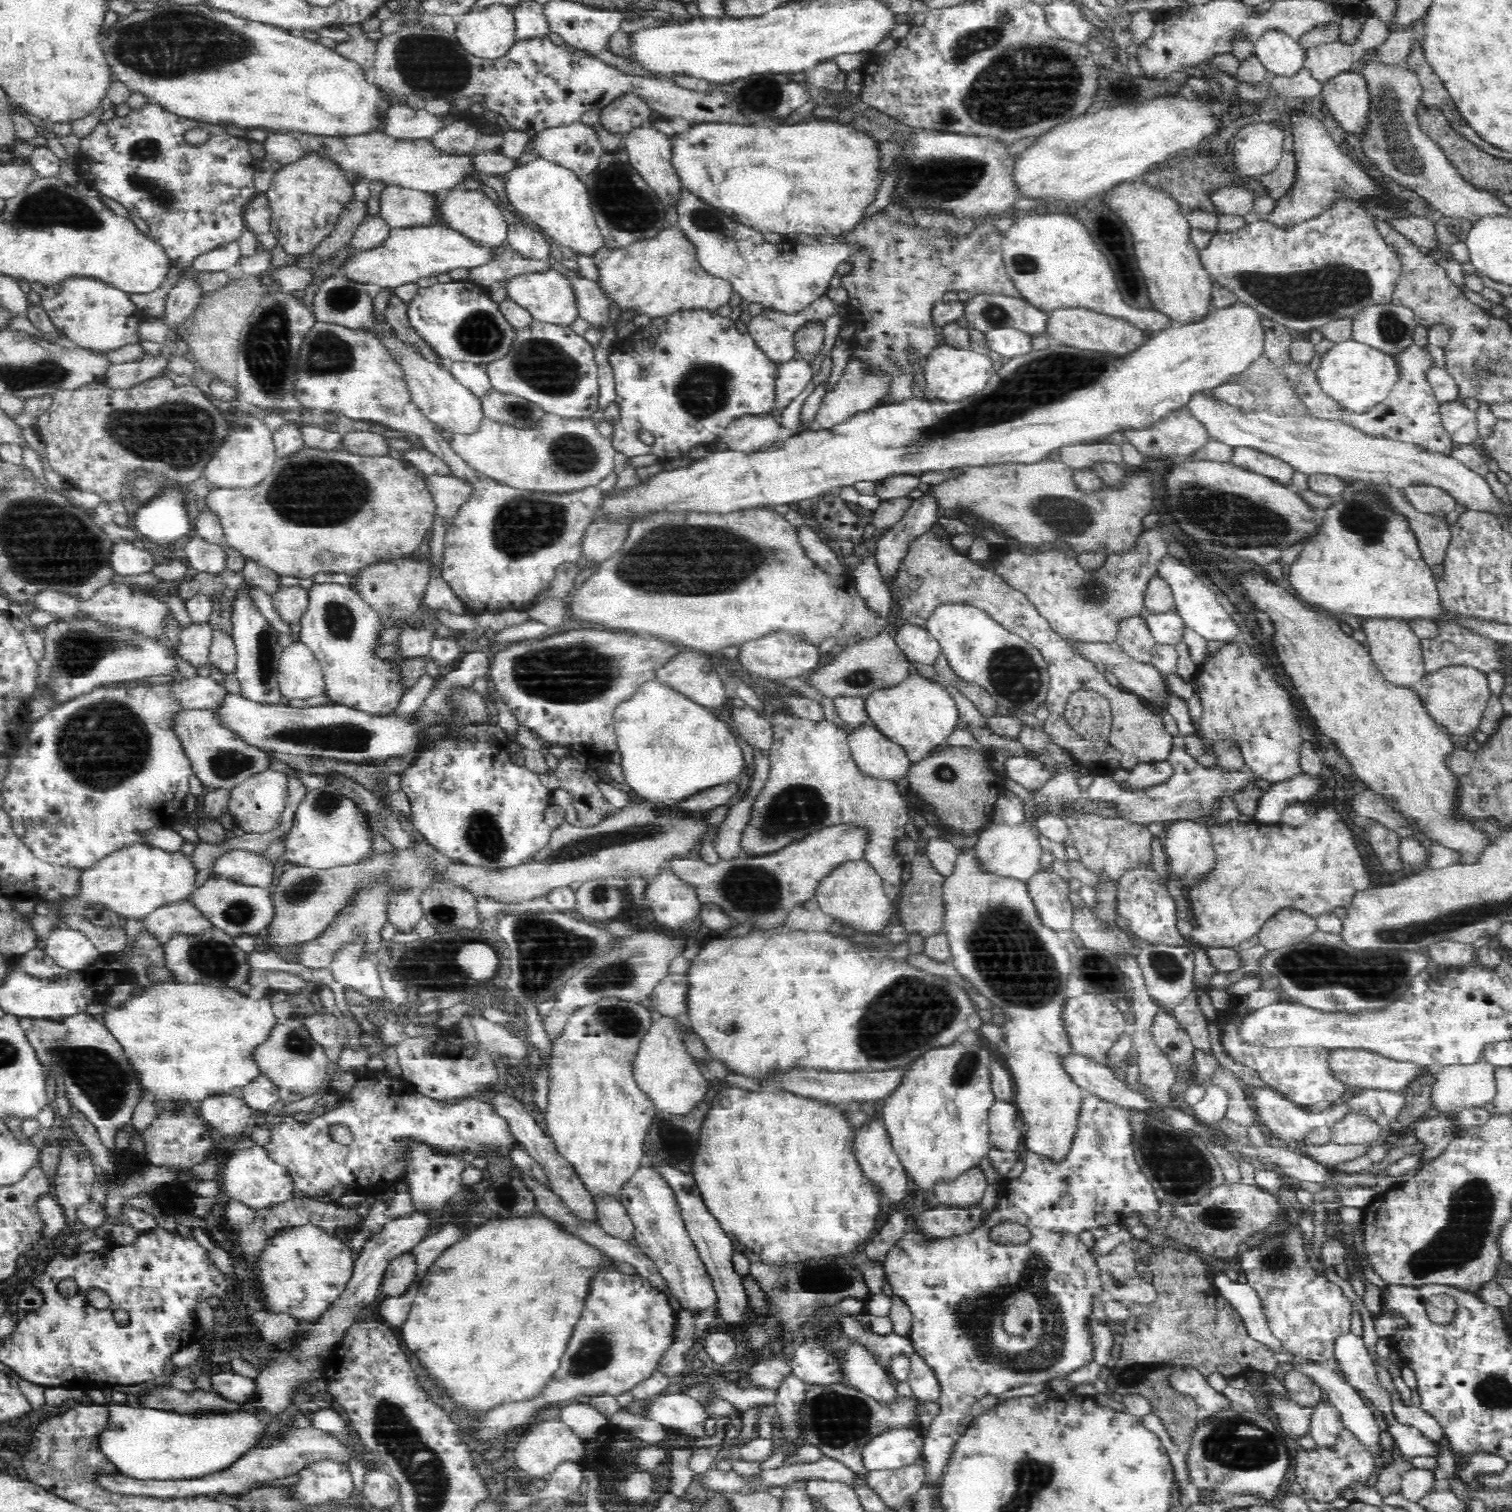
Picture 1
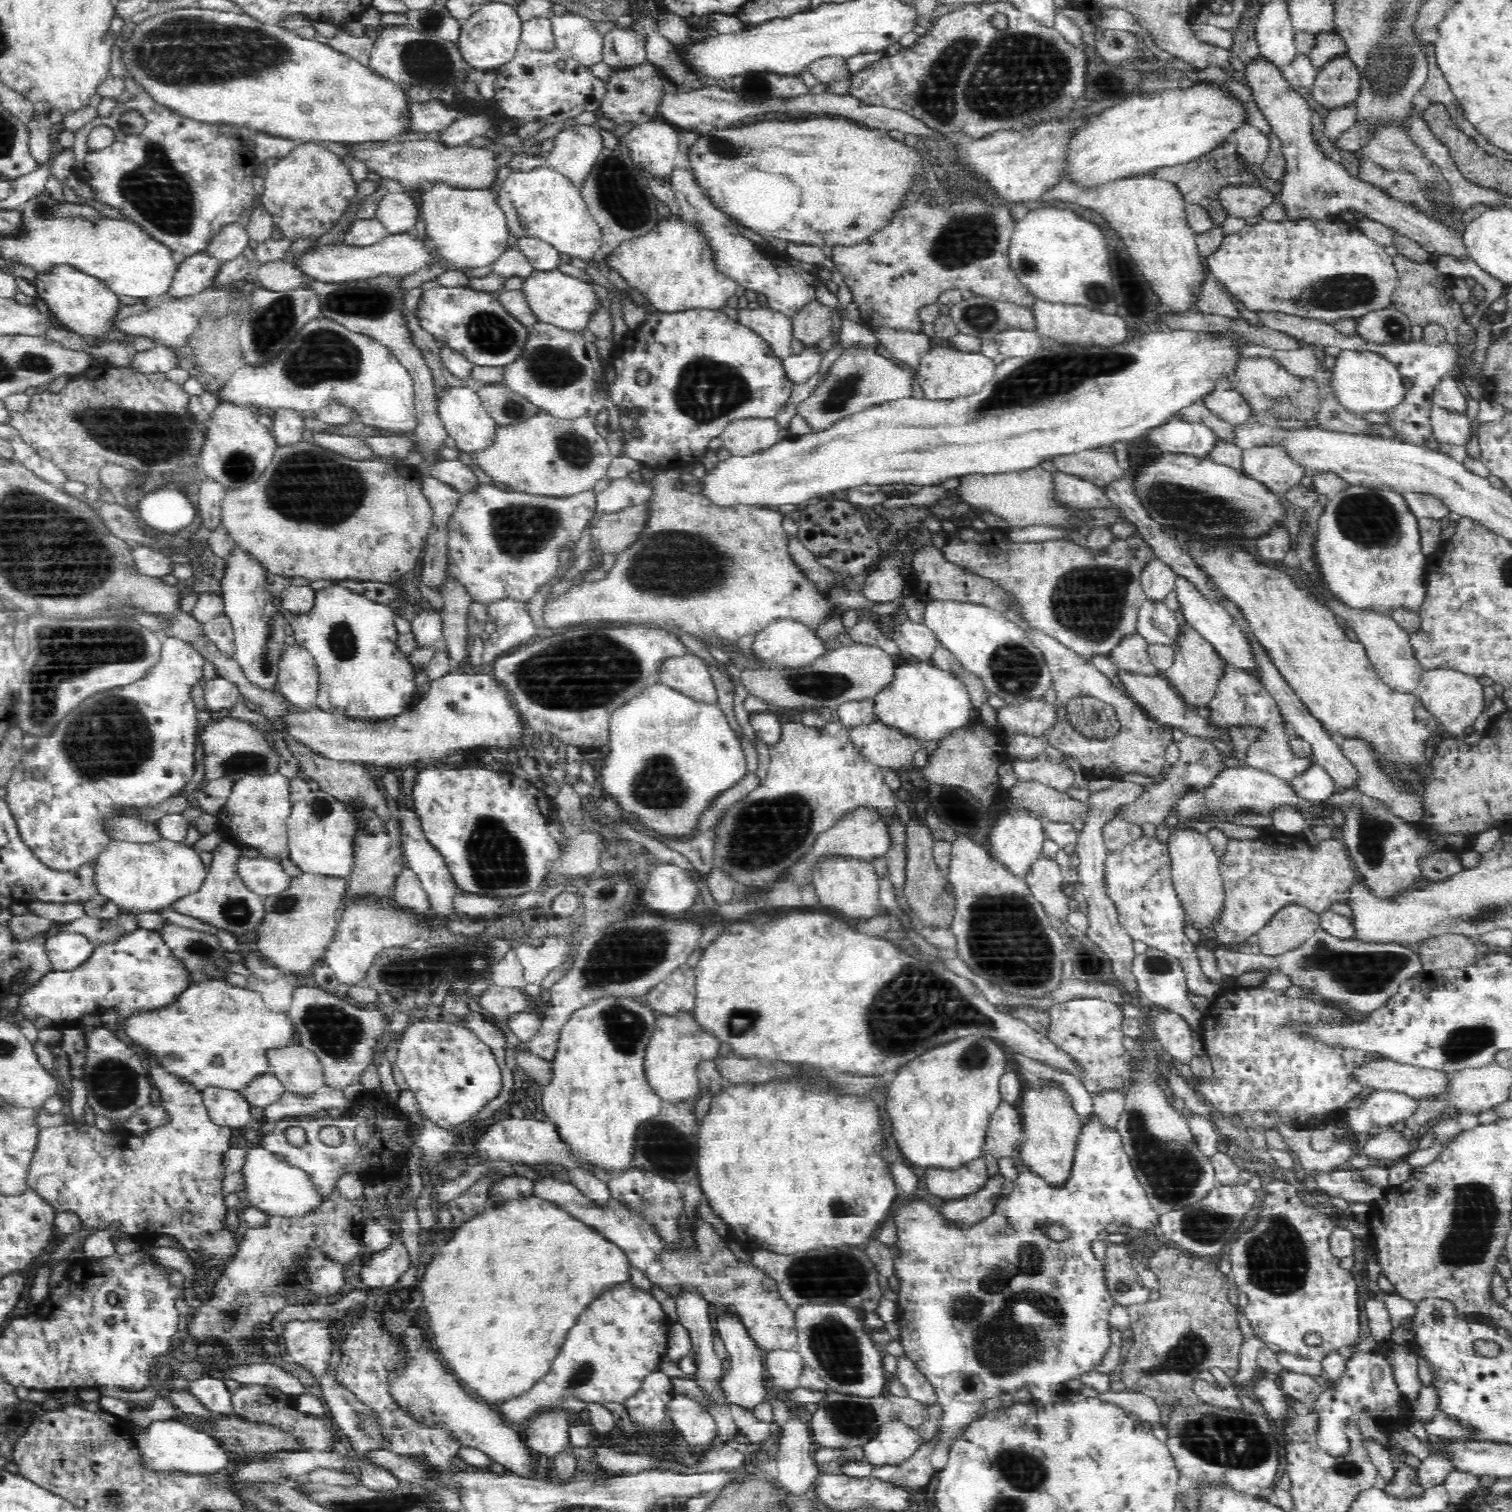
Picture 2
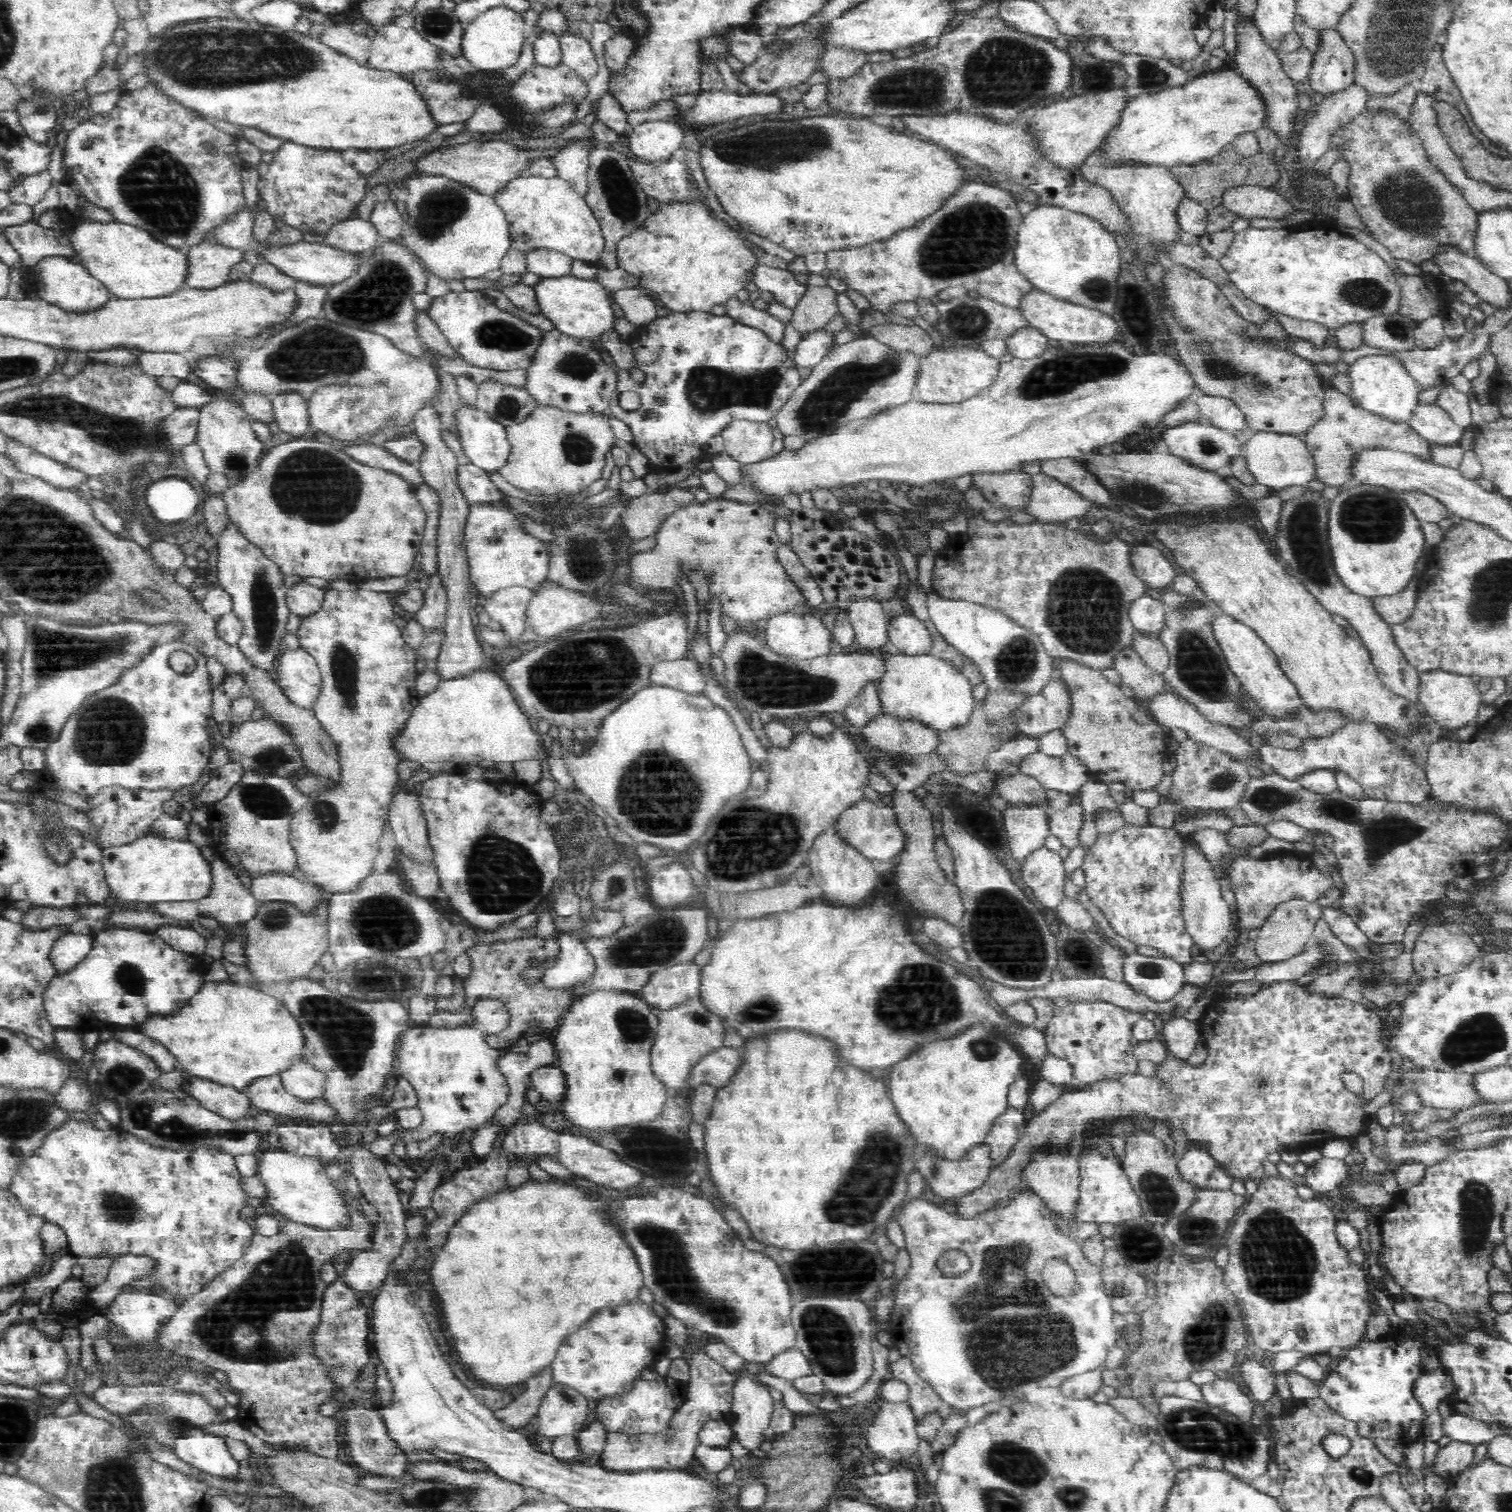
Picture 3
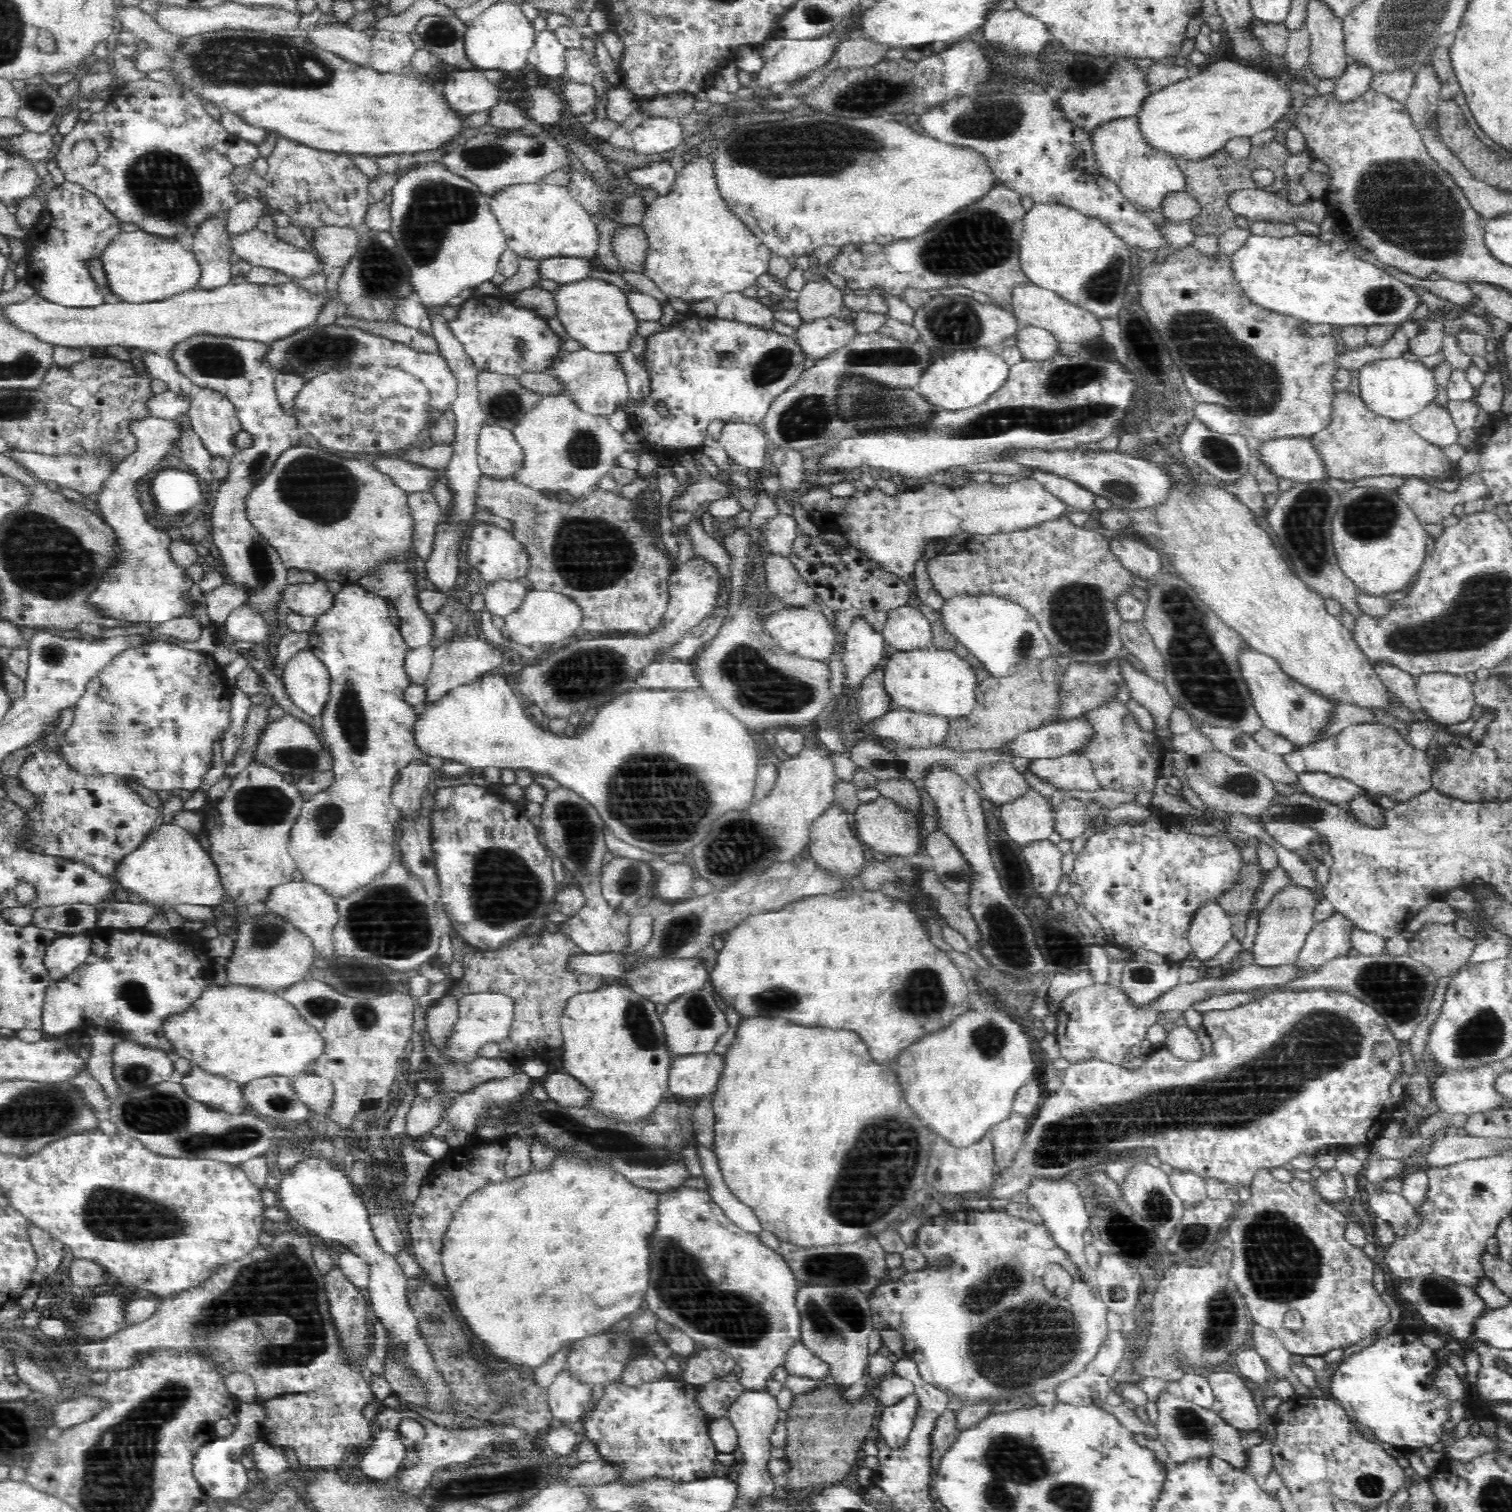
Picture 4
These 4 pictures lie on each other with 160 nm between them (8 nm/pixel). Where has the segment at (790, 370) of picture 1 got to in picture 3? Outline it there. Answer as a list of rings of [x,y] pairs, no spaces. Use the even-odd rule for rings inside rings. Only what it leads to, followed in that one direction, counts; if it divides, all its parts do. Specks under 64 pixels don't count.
[[[822,327],[802,335],[793,357],[798,368],[813,368],[821,362],[838,345],[835,334]]]

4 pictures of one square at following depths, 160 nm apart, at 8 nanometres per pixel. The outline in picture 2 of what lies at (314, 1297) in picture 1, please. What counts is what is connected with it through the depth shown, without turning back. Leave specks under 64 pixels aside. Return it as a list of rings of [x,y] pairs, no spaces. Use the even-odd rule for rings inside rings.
[[[316,1255],[309,1264],[311,1288],[320,1297],[337,1295],[340,1288],[345,1285],[342,1265],[328,1261],[322,1255]]]

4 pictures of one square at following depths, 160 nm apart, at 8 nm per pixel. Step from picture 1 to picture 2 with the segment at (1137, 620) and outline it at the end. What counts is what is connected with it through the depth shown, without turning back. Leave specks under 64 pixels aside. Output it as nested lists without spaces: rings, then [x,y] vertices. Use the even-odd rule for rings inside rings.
[[[1138,634],[1128,636],[1114,648],[1110,658],[1122,673],[1148,677],[1162,675],[1158,668],[1150,662],[1148,653],[1146,653],[1146,645],[1147,643]]]

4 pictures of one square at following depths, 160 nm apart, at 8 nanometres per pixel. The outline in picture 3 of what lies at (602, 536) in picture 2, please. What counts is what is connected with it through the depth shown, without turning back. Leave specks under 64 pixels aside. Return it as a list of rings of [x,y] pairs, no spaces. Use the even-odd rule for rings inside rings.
[[[672,487],[665,493],[646,494],[631,499],[620,519],[631,538],[646,538],[658,533],[659,528],[677,510],[695,504],[694,494],[690,490]]]

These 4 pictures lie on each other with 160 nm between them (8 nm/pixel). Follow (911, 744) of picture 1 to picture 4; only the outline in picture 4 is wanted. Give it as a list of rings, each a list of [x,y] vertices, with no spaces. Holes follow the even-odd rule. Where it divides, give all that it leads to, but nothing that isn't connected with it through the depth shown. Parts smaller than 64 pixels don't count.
[[[918,647],[911,651],[897,651],[887,656],[881,665],[885,674],[885,687],[896,707],[909,708],[916,712],[928,712],[954,718],[968,716],[977,701],[976,668],[950,649]]]

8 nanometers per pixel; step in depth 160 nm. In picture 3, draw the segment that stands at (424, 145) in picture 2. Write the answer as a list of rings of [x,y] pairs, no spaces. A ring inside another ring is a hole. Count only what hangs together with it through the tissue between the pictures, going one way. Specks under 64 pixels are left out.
[[[490,140],[485,142],[470,141],[465,144],[443,146],[422,158],[418,168],[423,172],[442,174],[448,178],[459,180],[483,195],[495,195],[509,182],[526,177],[527,168],[536,160],[542,160],[545,154],[539,149],[520,148],[507,141]]]

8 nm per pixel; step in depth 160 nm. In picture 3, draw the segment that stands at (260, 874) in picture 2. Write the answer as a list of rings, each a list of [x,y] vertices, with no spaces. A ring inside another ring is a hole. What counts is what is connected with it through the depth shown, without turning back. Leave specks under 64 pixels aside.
[[[271,874],[253,880],[251,886],[251,895],[260,904],[290,904],[300,912],[302,917],[310,917],[310,919],[317,919],[320,913],[328,914],[327,906],[330,894],[322,891],[317,884],[310,883],[308,880],[298,880],[292,875]]]

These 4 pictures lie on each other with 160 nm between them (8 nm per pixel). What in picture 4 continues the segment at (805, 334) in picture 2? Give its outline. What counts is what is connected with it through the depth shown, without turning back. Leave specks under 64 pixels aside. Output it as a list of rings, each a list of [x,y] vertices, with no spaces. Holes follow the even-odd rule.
[[[826,277],[825,280],[809,280],[792,306],[799,312],[803,322],[808,322],[827,314],[837,315],[842,307],[840,299],[843,294],[843,290],[832,285]]]

